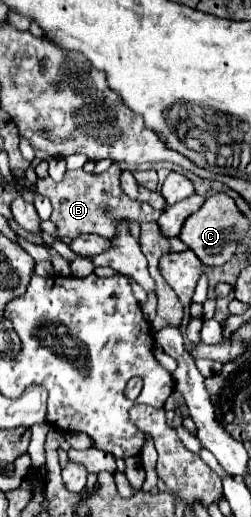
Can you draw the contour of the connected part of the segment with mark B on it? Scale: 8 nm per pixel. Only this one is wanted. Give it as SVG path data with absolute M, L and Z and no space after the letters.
M112 164L106 172L94 176L94 174L86 174L84 170L68 170L66 176L60 182L54 182L50 176L48 178L38 178L36 182L36 190L50 198L52 202L52 216L50 220L56 226L56 234L62 240L72 240L80 234L98 234L102 238L112 238L114 236L114 228L120 220L132 222L138 220L142 222L156 222L160 218L160 210L154 210L150 204L146 202L136 202L130 200L122 188L120 188L120 168L116 164Z

